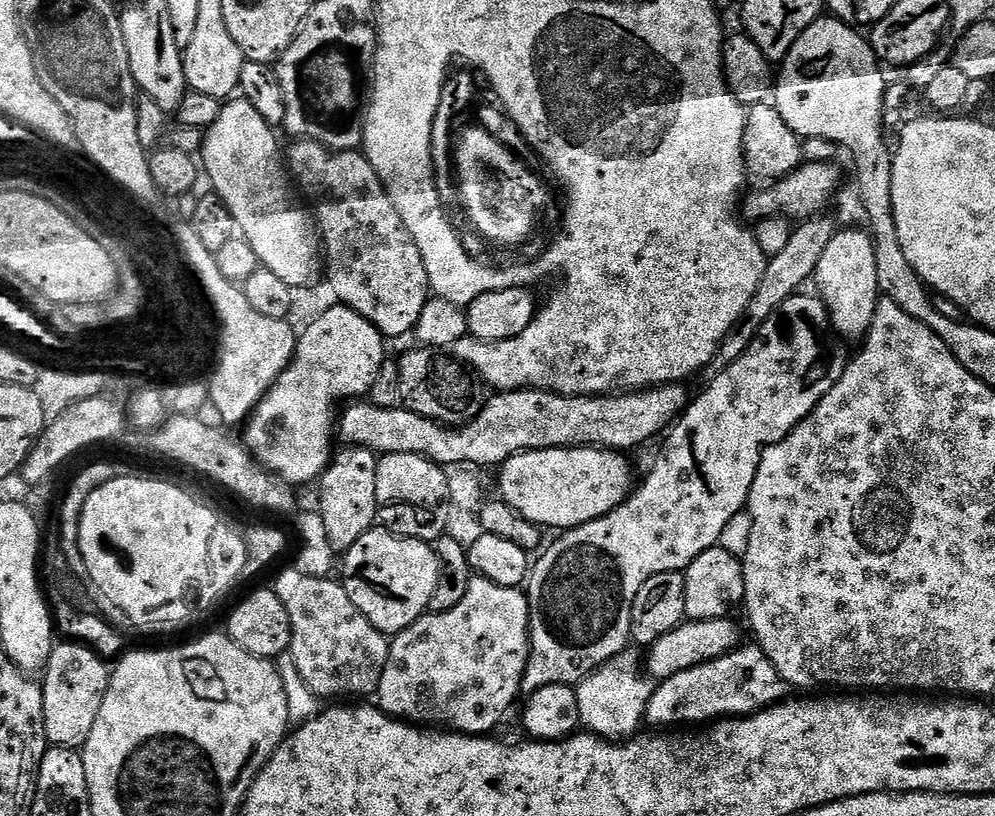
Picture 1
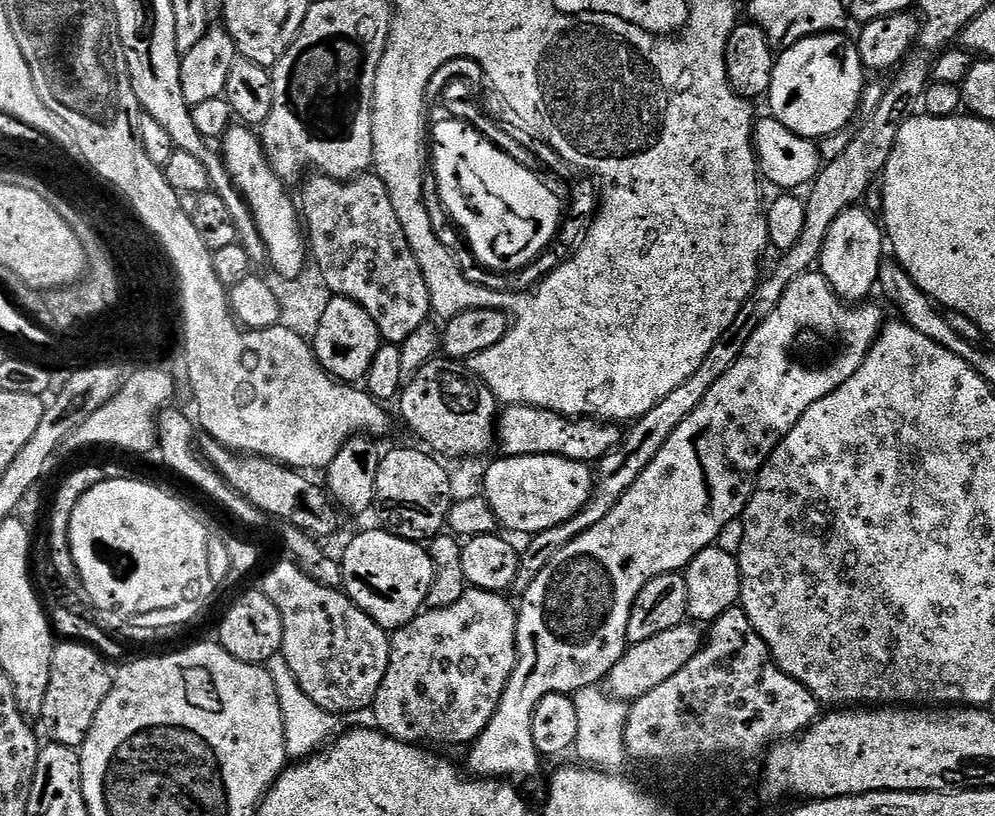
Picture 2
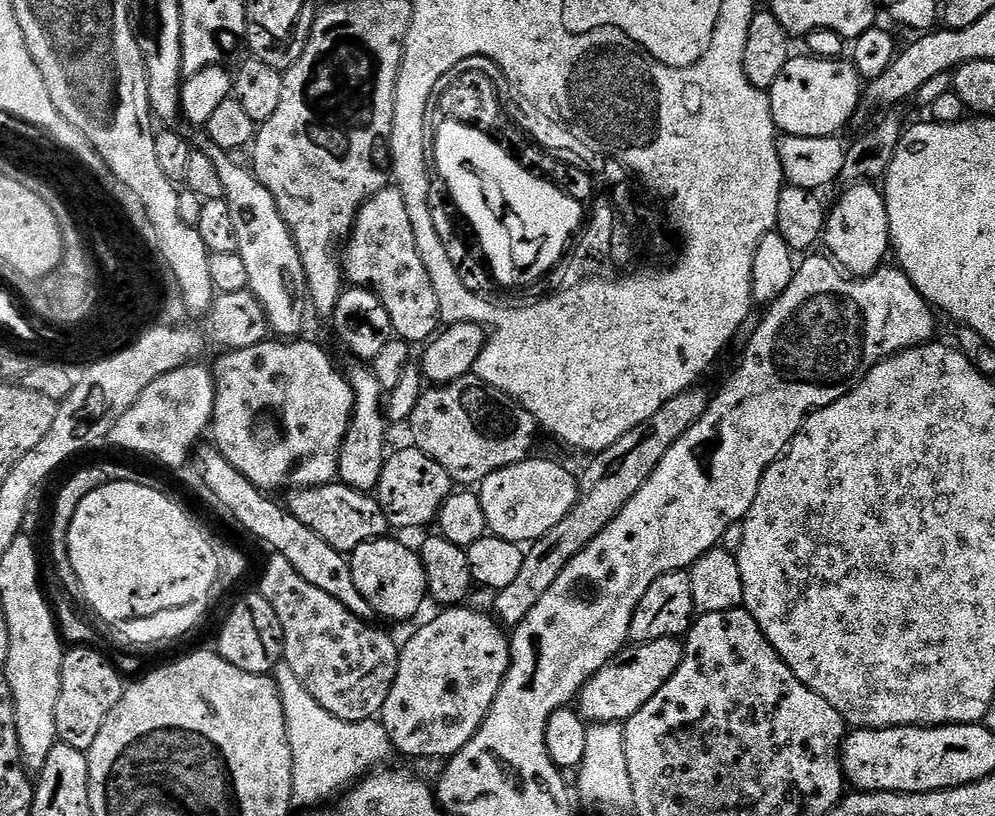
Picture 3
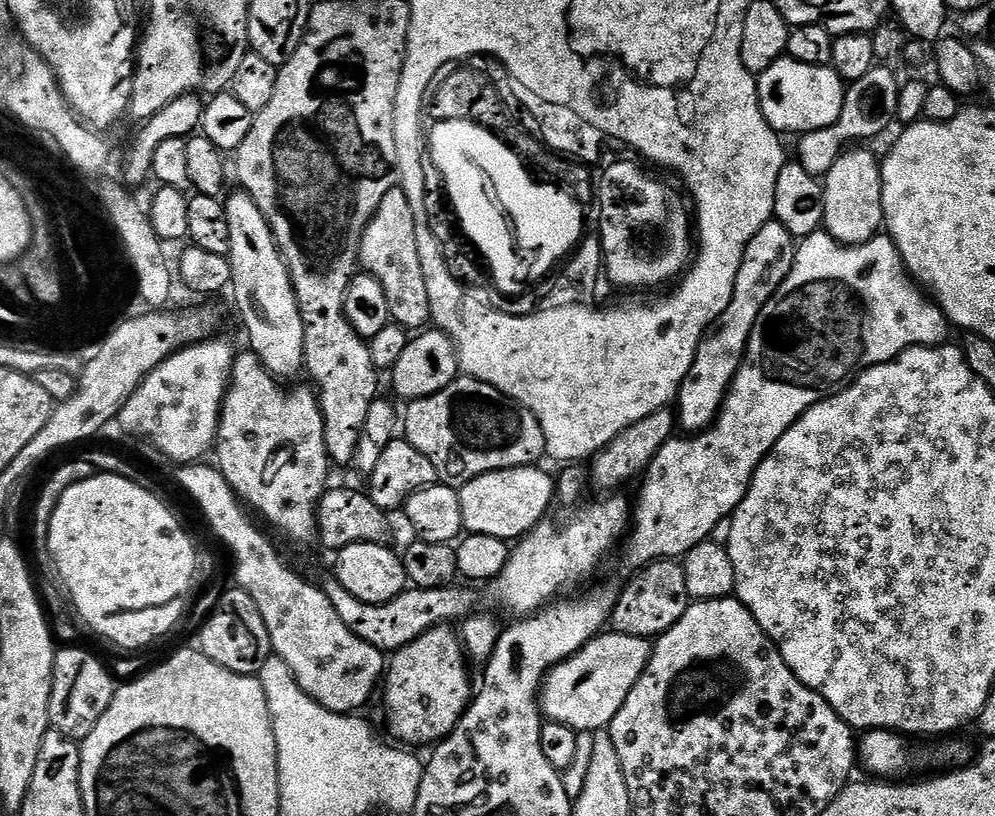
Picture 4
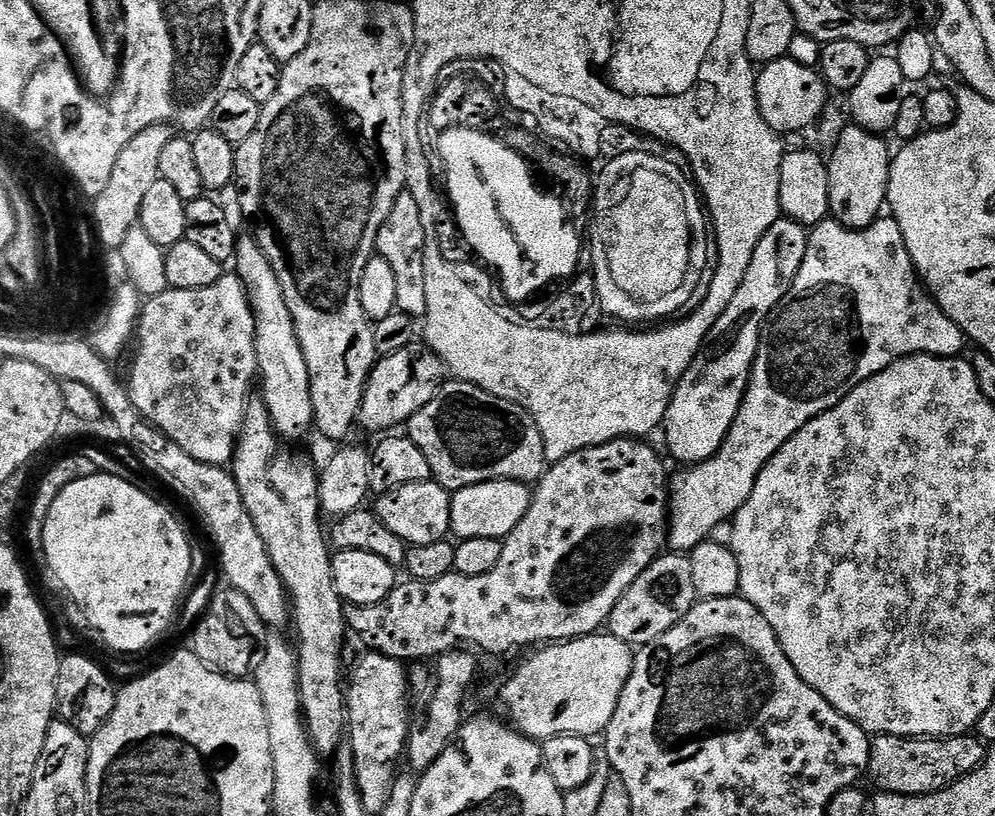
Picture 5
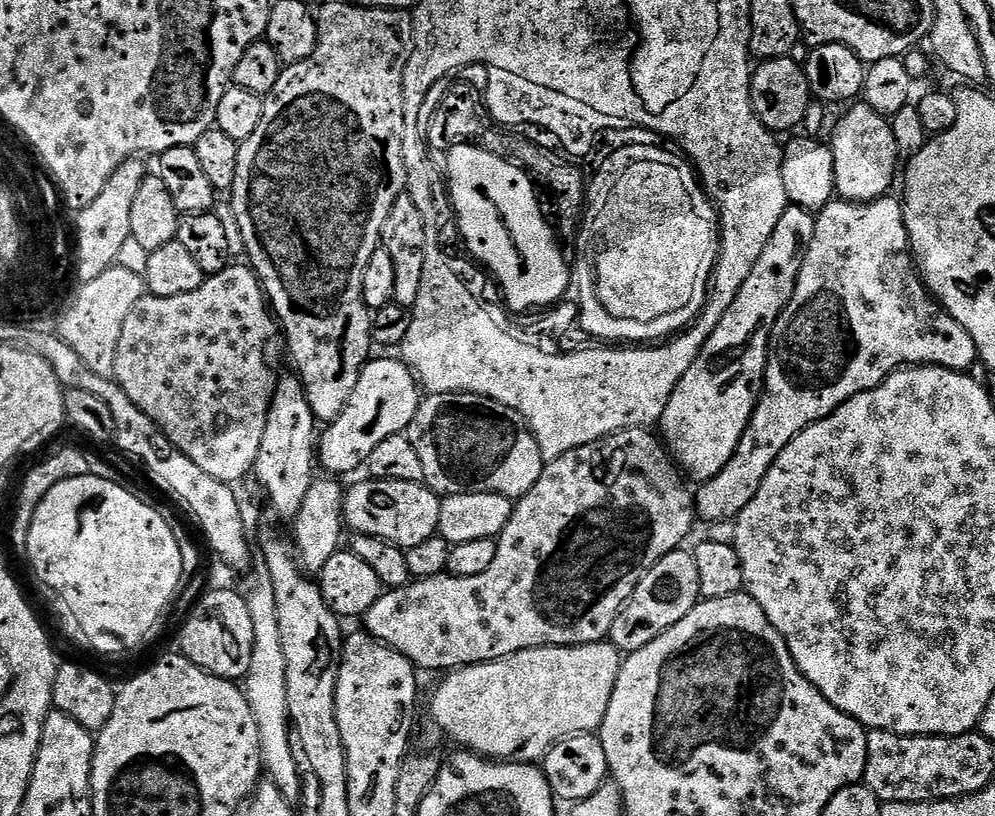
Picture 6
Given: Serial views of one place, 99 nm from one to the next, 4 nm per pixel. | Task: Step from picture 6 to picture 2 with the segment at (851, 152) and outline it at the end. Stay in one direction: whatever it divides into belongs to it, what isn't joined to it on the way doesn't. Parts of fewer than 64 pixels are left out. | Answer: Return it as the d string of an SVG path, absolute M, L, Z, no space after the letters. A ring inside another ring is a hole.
M853 206L838 214L838 218L834 218L830 234L826 234L826 242L822 246L818 270L841 300L862 302L871 297L868 295L871 294L872 288L874 292L877 287L880 266L885 256L886 233L881 221L869 212L867 207Z

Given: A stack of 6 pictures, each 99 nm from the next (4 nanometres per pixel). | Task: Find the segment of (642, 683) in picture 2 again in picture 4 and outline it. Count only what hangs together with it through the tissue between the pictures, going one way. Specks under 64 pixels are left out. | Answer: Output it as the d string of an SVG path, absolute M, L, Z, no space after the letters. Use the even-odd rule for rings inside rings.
M615 630L595 636L586 647L548 673L539 699L543 715L562 726L570 726L576 732L597 733L607 729L614 714L622 710L651 656L652 644L643 636Z

